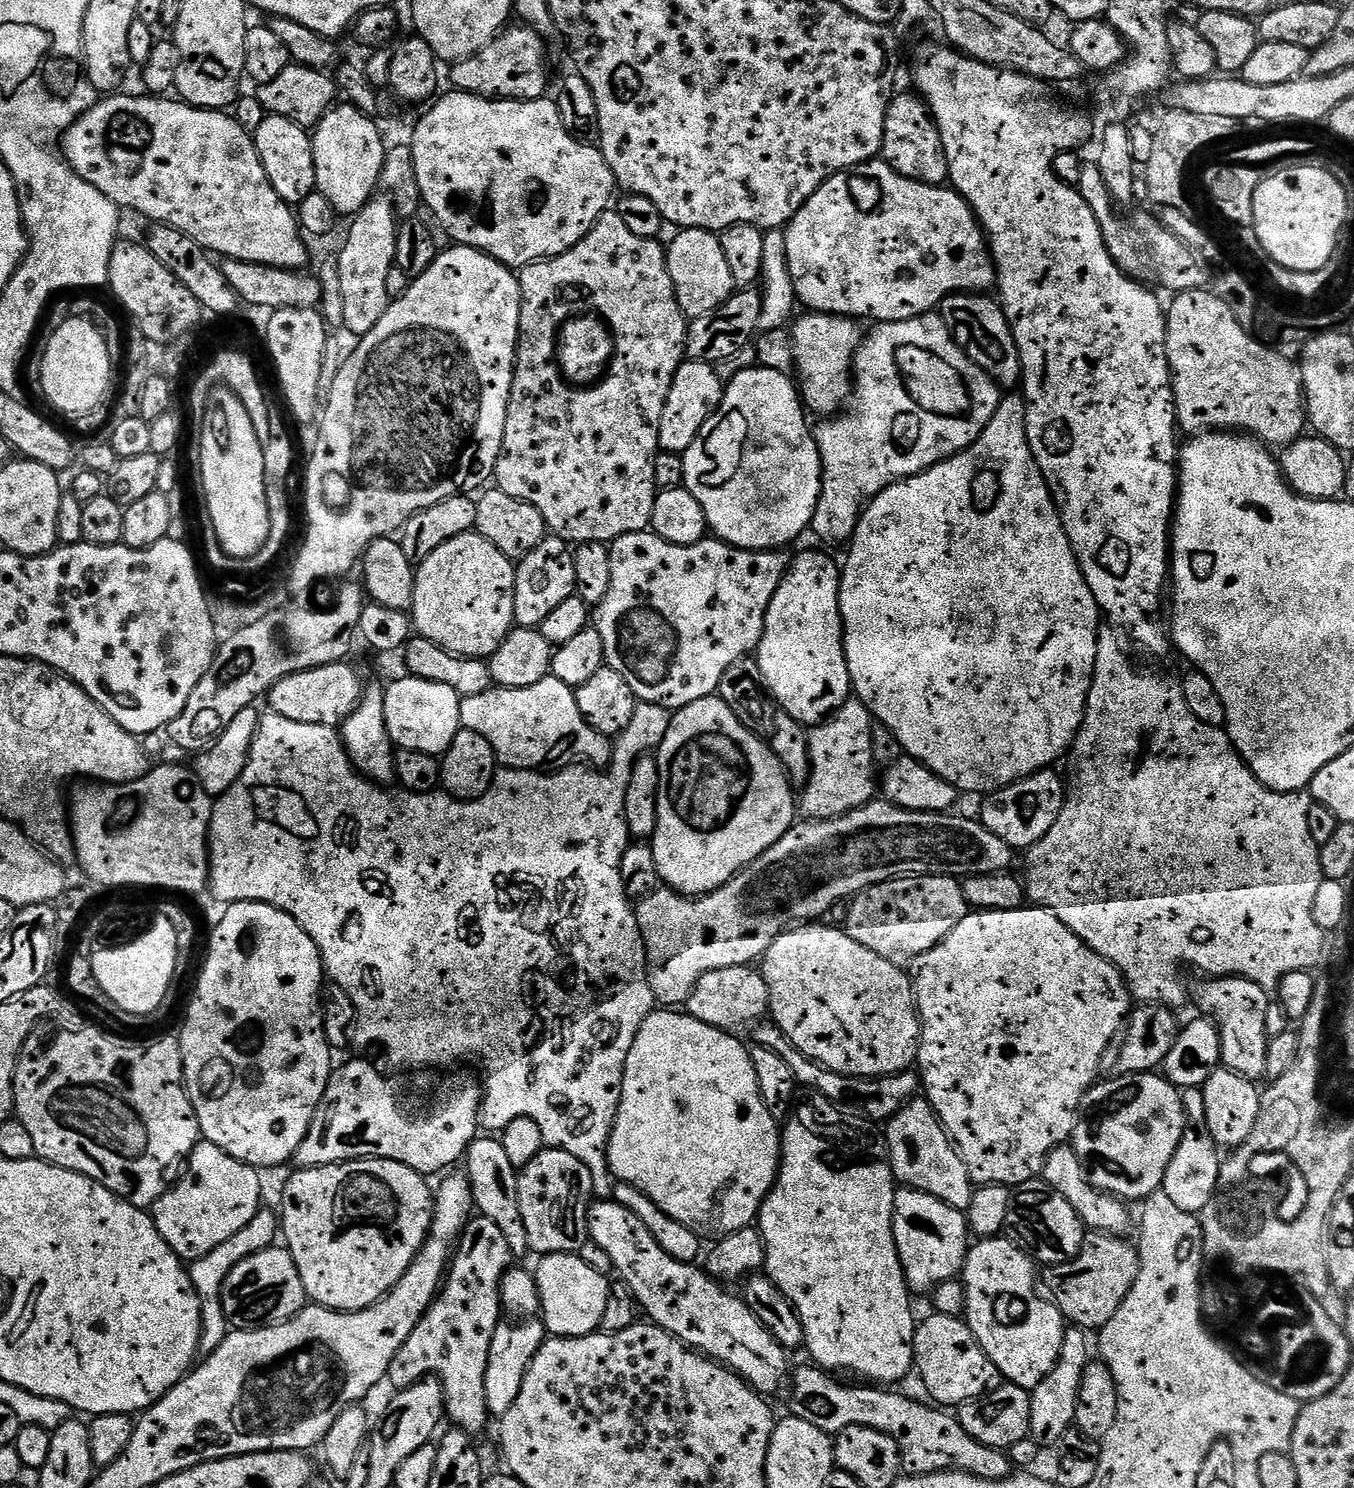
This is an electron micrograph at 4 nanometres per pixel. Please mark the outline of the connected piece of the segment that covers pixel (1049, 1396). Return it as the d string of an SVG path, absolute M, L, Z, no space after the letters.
M1069 1327L1064 1333L1064 1349L1060 1352L1060 1360L1056 1363L1052 1375L1032 1392L1032 1431L1037 1441L1060 1440L1067 1434L1078 1420L1081 1411L1080 1387L1084 1382L1084 1372L1090 1363L1088 1357L1088 1340L1085 1329Z

